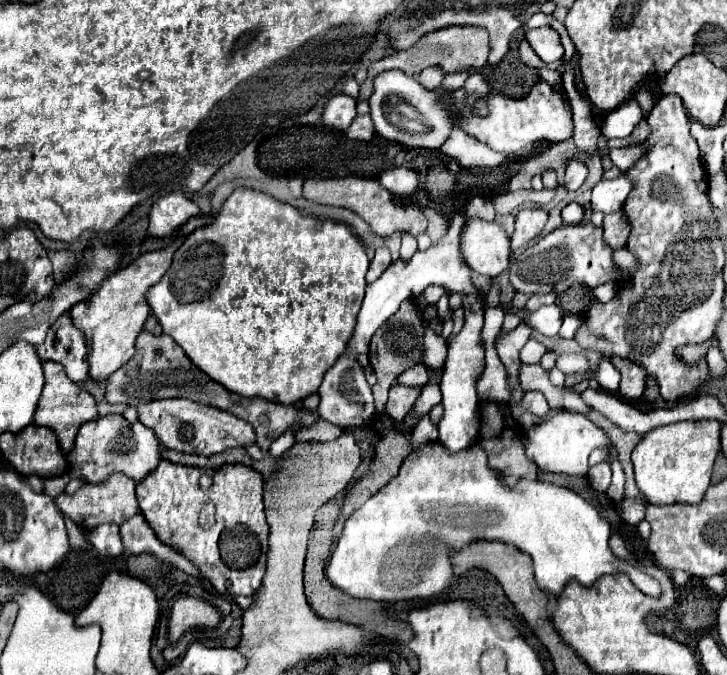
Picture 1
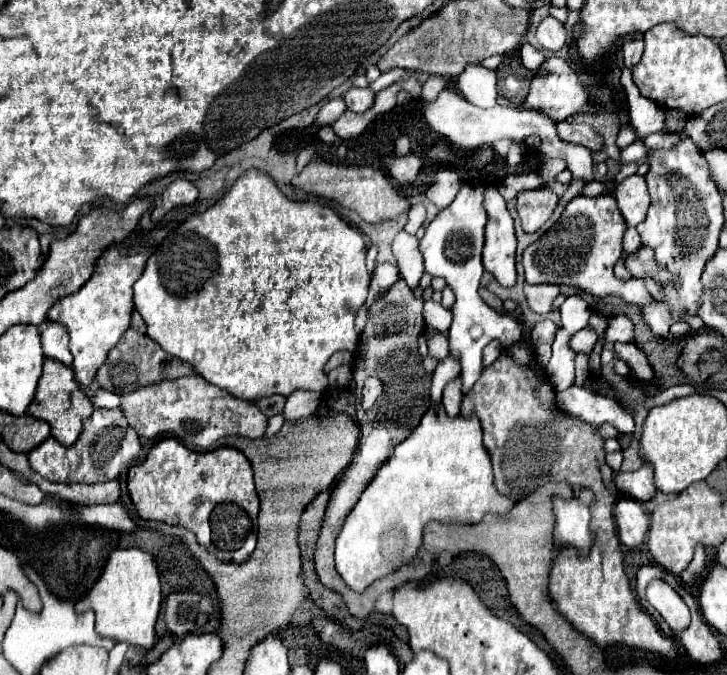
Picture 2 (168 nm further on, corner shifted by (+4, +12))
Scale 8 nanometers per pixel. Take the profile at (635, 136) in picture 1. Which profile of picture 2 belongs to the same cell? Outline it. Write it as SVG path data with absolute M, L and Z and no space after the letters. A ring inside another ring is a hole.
M678 108L664 110L664 124L668 132L682 132L686 120L688 120L688 114L684 110L678 110Z

